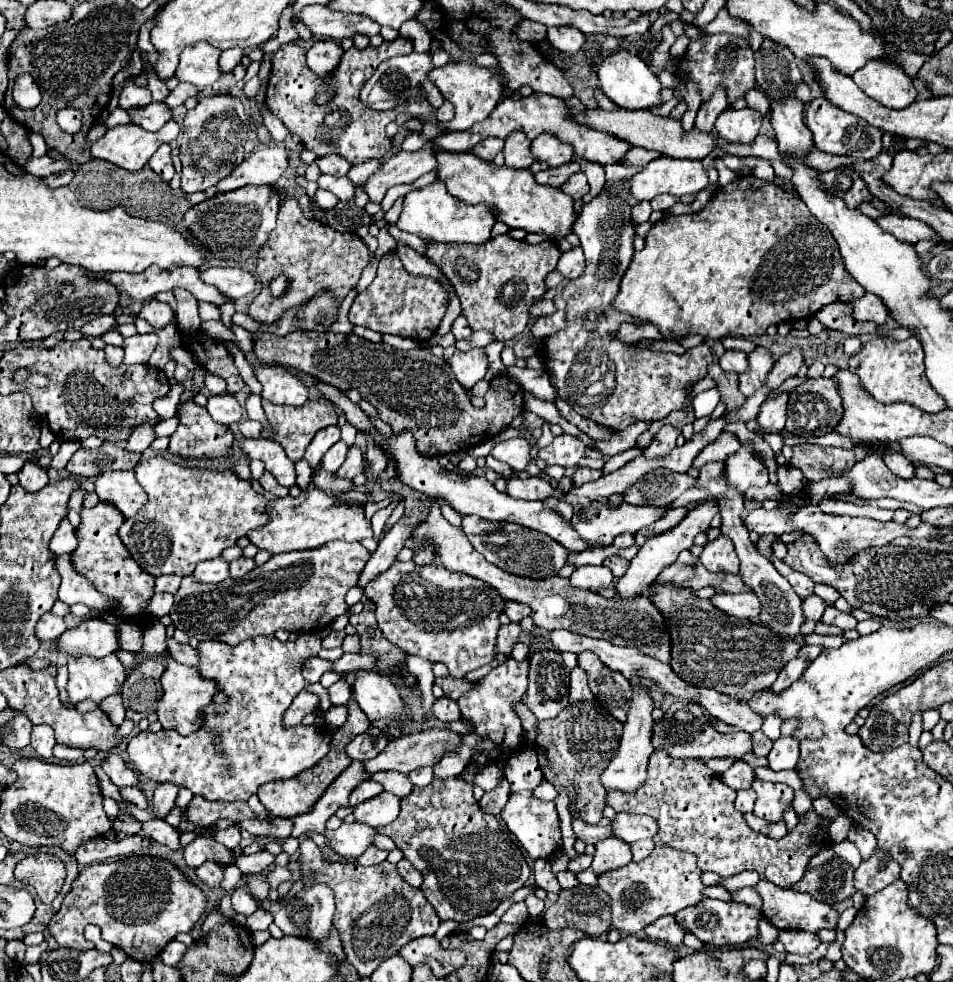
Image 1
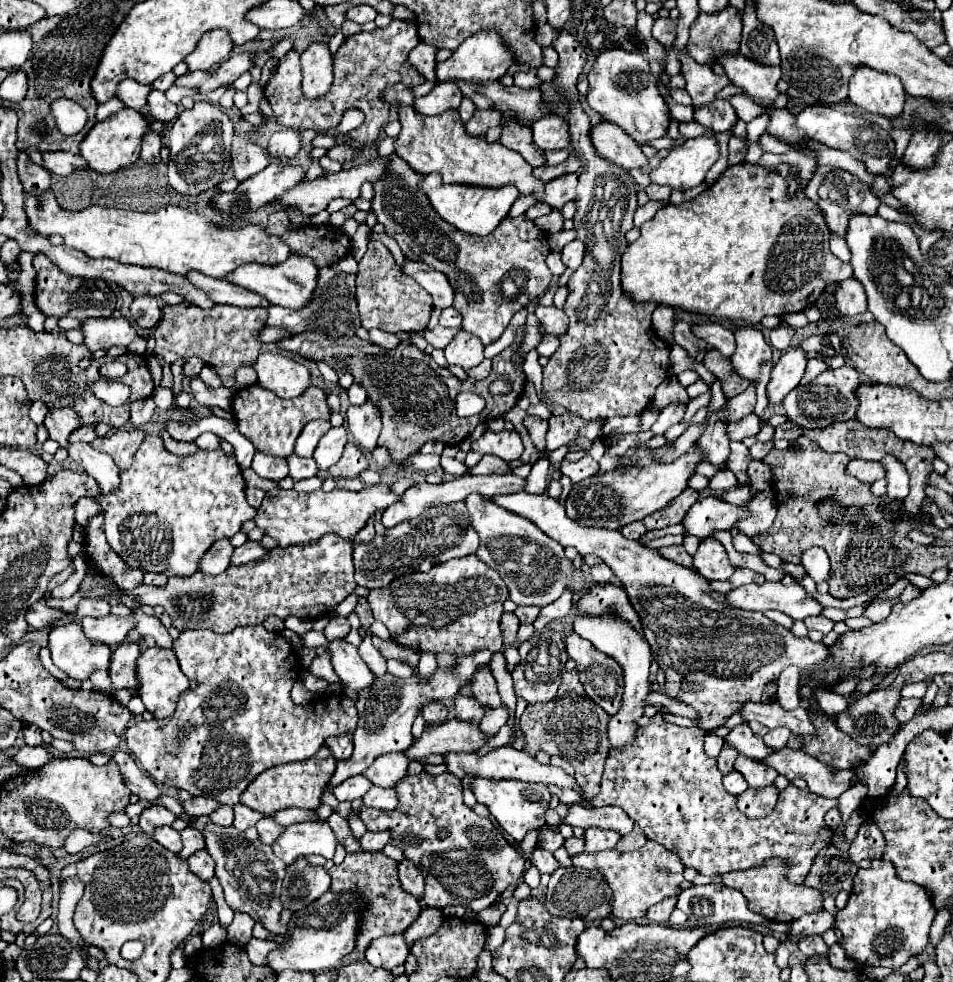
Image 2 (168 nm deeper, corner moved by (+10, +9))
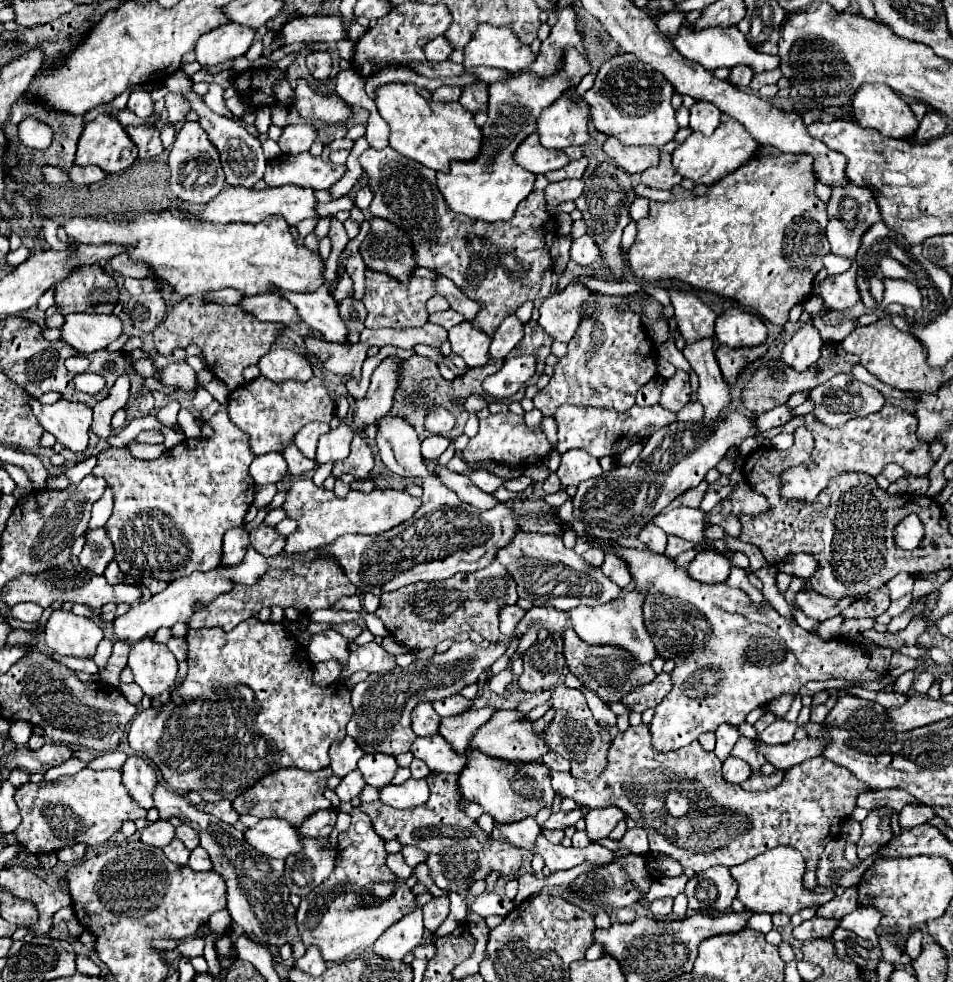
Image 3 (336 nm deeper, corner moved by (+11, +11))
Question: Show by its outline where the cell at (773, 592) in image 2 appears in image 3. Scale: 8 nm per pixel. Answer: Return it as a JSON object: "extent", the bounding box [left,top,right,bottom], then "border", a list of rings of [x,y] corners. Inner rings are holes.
{"extent":[797,590,859,622],"border":[[[803,590],[803,592],[797,592],[797,604],[799,608],[809,616],[809,618],[815,618],[819,622],[827,620],[827,618],[833,618],[837,614],[841,614],[841,610],[845,610],[847,606],[851,606],[859,596],[845,596],[845,598],[827,598],[827,596],[821,596],[813,590]]]}

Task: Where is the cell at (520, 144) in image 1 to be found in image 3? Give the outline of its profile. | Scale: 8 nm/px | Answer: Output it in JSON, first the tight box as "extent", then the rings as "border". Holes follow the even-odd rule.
{"extent":[515,134,569,174],"border":[[[531,134],[515,152],[515,162],[533,174],[547,174],[569,164],[563,150],[547,150],[541,146],[537,134]]]}

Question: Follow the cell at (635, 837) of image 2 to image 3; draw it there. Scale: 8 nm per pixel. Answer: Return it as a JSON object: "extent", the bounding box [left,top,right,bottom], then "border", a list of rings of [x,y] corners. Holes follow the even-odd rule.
{"extent":[597,826,649,854],"border":[[[631,826],[625,836],[619,842],[613,842],[609,838],[601,838],[601,842],[597,842],[609,850],[631,850],[633,854],[647,854],[649,852],[649,842],[647,842],[647,830],[641,826]]]}

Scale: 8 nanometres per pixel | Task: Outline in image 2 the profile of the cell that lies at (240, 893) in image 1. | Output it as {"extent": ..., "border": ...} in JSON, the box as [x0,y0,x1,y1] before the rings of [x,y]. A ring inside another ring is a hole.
{"extent":[228,912,254,946],"border":[[[234,912],[234,920],[228,926],[228,942],[244,946],[252,936],[252,926],[254,926],[254,920],[246,916],[246,912]]]}

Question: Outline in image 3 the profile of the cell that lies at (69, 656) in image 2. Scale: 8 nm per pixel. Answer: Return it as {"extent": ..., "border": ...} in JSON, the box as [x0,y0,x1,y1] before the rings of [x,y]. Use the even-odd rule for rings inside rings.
{"extent":[43,610,103,658],"border":[[[55,610],[43,632],[51,652],[77,658],[93,658],[95,648],[103,638],[103,630],[91,618],[75,616],[67,610]]]}

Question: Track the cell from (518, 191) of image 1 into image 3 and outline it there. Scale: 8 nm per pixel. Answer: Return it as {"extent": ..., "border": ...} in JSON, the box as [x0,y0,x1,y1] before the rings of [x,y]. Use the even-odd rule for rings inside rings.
{"extent":[375,84,481,170],"border":[[[385,84],[375,92],[375,104],[381,118],[389,124],[389,146],[401,156],[413,158],[419,164],[433,170],[449,170],[451,160],[471,160],[479,154],[481,132],[469,114],[459,102],[443,104],[433,102],[431,92],[415,84]]]}

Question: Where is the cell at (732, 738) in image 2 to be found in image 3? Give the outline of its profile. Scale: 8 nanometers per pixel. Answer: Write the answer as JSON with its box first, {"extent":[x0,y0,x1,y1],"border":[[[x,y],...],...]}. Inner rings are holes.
{"extent":[759,738,825,770],"border":[[[803,738],[803,740],[791,740],[781,746],[769,746],[759,742],[759,750],[765,756],[769,764],[773,764],[779,770],[789,770],[795,764],[801,764],[809,758],[821,756],[821,750],[825,750],[825,738]]]}

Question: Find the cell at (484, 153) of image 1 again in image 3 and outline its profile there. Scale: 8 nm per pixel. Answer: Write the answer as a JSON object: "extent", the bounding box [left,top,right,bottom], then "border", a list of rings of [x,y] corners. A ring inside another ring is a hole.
{"extent":[461,80,487,114],"border":[[[473,80],[463,88],[461,96],[461,106],[467,108],[471,114],[475,112],[485,112],[487,110],[487,84],[481,80]]]}

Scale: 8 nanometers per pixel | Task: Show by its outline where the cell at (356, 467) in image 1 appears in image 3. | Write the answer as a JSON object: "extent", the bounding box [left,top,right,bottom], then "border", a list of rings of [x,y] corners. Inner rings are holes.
{"extent":[333,434,375,478],"border":[[[355,434],[353,442],[351,442],[351,452],[345,460],[337,460],[333,466],[333,476],[339,478],[341,474],[349,472],[357,478],[365,478],[375,466],[373,460],[373,450],[371,446],[365,442],[365,438],[361,434]]]}

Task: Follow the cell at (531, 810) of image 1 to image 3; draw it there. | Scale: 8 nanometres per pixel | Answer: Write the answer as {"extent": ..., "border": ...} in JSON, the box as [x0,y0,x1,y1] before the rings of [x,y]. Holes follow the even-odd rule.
{"extent":[459,746,555,824],"border":[[[473,746],[467,750],[467,764],[465,770],[459,774],[459,788],[469,802],[477,802],[479,806],[483,806],[485,812],[501,824],[519,822],[527,816],[537,814],[541,808],[551,806],[555,796],[555,790],[549,782],[549,768],[545,764],[535,762],[517,766],[515,762],[487,756]]]}

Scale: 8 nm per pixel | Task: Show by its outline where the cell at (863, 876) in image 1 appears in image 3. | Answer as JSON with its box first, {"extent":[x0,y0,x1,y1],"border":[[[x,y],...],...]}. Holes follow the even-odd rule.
{"extent":[857,808,893,860],"border":[[[885,808],[871,810],[867,818],[861,822],[861,826],[863,826],[863,836],[857,844],[857,854],[861,860],[865,860],[871,854],[875,854],[879,848],[883,848],[889,842],[889,838],[893,838],[891,816]]]}

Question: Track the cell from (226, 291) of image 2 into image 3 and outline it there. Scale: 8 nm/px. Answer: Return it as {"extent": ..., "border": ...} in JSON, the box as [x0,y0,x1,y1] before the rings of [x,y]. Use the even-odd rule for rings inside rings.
{"extent":[241,294,301,326],"border":[[[257,294],[257,296],[245,296],[241,302],[243,310],[249,310],[255,318],[261,322],[279,322],[285,326],[299,324],[301,318],[297,318],[297,310],[289,300],[285,300],[279,294]]]}

